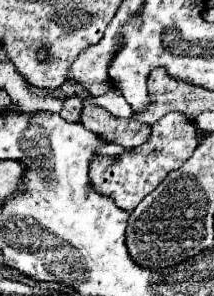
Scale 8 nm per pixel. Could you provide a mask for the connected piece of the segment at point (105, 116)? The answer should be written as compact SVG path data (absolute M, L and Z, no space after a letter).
M75 94L83 100L83 108L81 108L81 124L99 134L99 138L103 138L107 144L119 144L123 148L135 148L141 146L143 142L147 142L147 136L151 134L151 126L141 124L137 120L125 120L125 118L117 118L111 116L105 108L93 104L87 100L89 94Z

